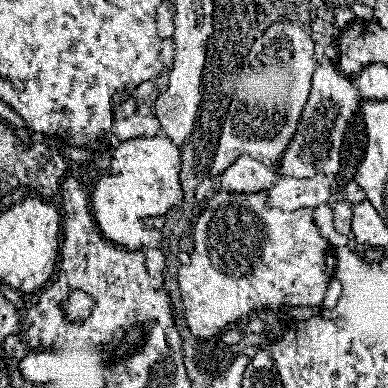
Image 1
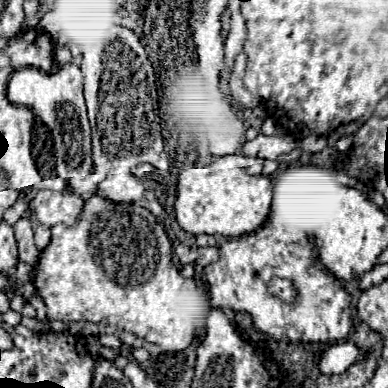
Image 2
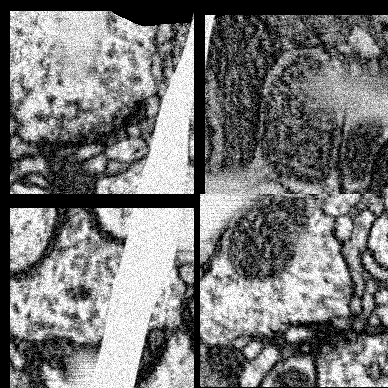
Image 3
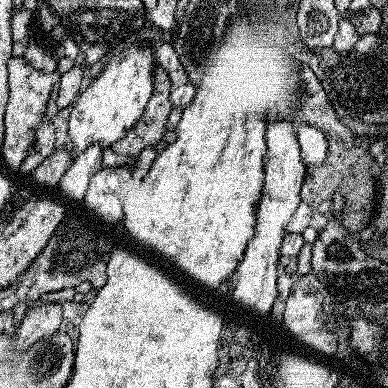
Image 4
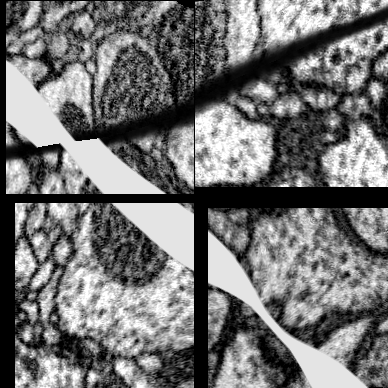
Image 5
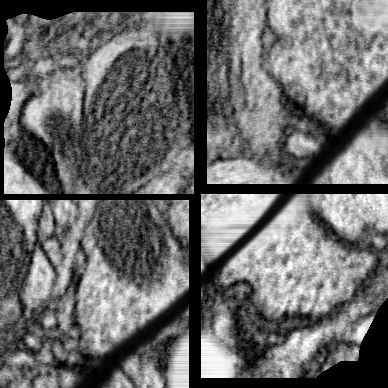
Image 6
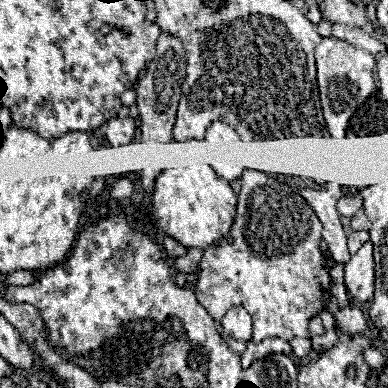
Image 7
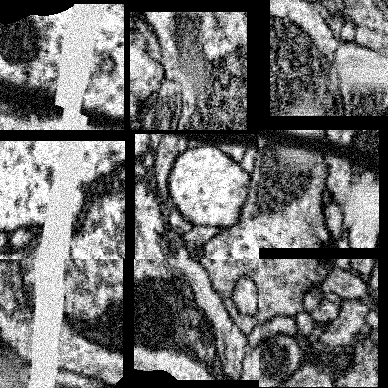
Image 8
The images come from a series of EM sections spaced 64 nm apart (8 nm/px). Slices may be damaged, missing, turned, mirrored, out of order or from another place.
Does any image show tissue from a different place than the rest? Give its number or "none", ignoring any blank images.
4

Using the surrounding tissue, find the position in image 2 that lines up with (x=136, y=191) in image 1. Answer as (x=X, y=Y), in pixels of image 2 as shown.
(x=227, y=210)

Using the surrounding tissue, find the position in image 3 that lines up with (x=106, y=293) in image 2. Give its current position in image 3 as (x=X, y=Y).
(x=284, y=287)

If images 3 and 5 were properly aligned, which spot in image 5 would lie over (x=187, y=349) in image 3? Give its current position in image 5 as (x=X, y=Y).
(x=232, y=339)

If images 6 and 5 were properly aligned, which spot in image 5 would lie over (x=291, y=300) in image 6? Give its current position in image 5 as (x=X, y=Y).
(x=328, y=301)

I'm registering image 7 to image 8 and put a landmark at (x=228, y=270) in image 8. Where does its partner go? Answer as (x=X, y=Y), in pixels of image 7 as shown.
(x=223, y=303)

